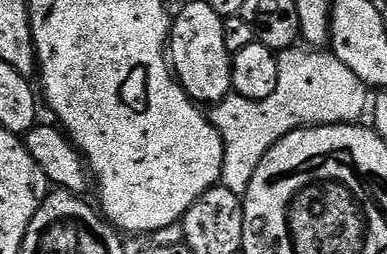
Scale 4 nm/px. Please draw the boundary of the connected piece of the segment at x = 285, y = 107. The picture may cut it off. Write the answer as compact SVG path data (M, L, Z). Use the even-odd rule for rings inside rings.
M296 44L290 50L278 51L277 57L277 88L273 88L273 96L265 96L265 100L249 100L232 92L228 98L209 110L211 123L219 133L225 150L221 185L240 196L247 193L249 180L253 180L253 172L257 172L257 164L261 164L265 152L269 152L269 148L273 148L277 140L289 136L289 132L302 130L305 126L340 126L346 122L355 124L369 110L369 87L351 69L345 68L345 64L341 64L335 54L323 48L304 48Z

